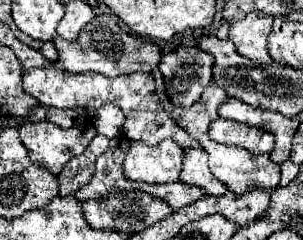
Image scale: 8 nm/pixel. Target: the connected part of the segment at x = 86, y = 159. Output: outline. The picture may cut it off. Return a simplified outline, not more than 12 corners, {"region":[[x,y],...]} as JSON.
{"region":[[97,135],[57,175],[61,197],[91,181],[109,139]]}

